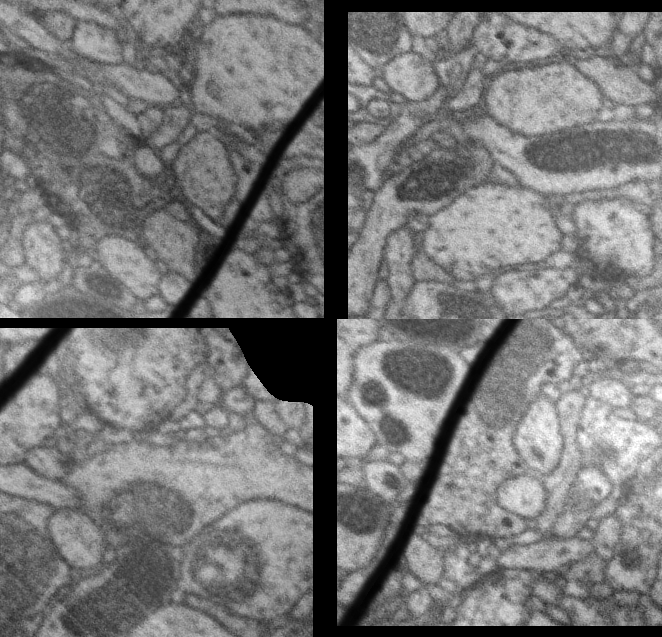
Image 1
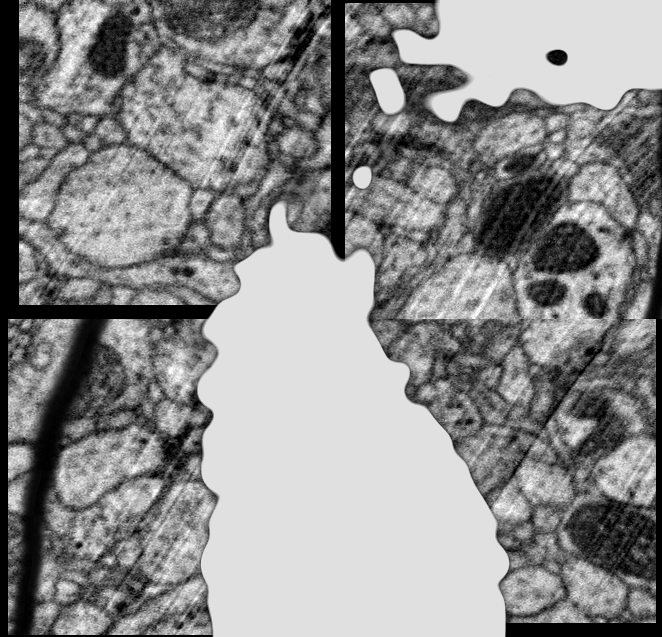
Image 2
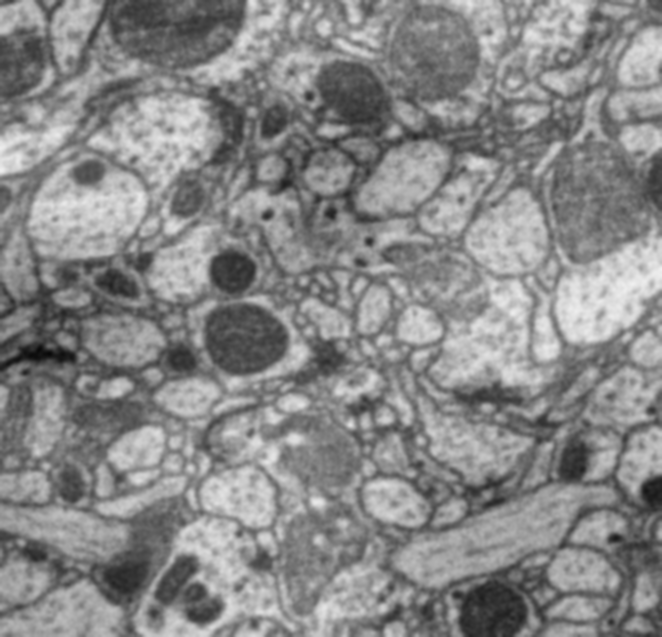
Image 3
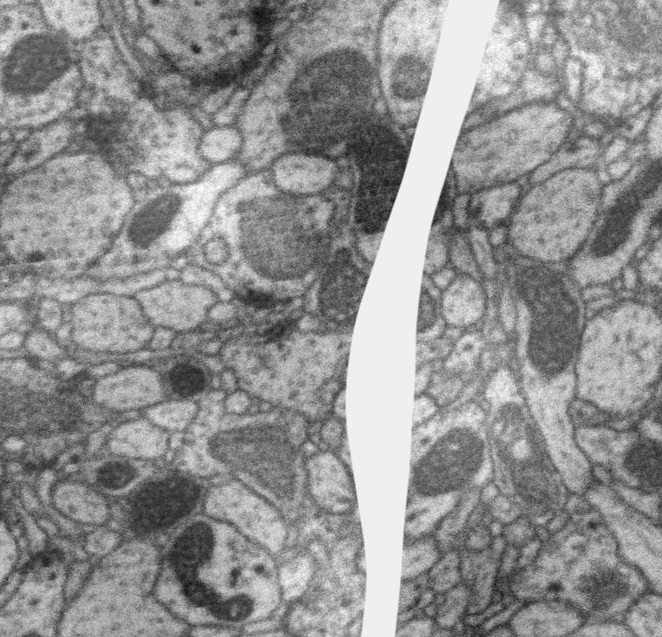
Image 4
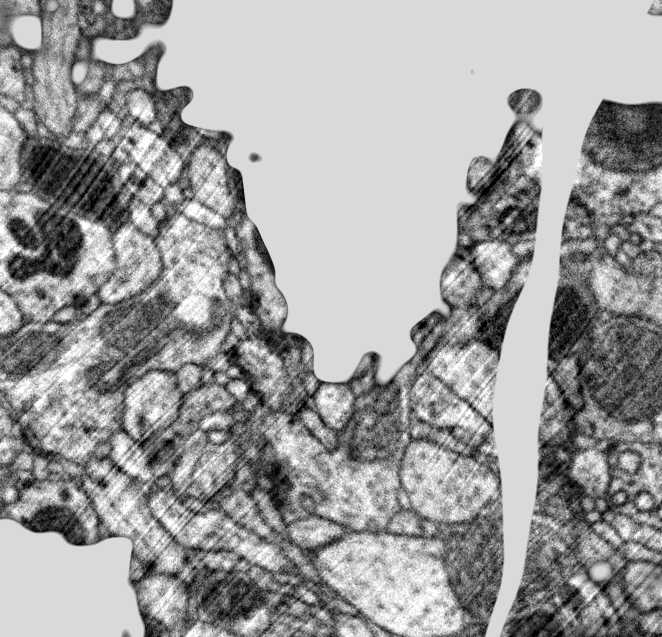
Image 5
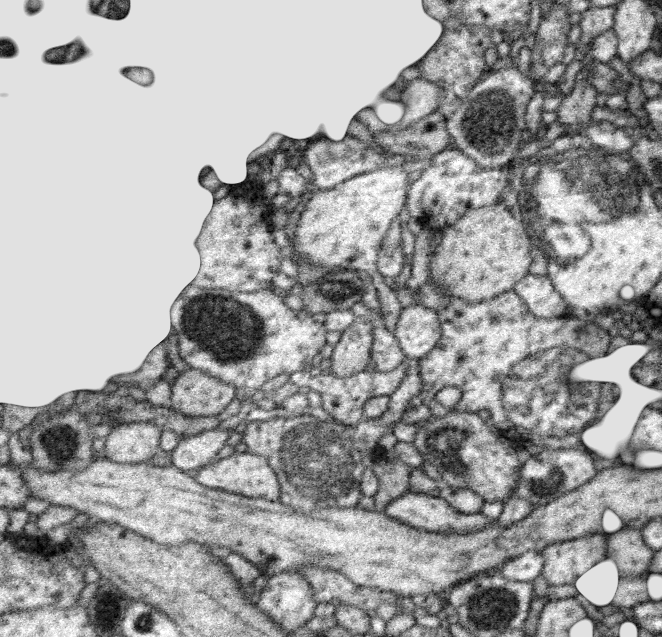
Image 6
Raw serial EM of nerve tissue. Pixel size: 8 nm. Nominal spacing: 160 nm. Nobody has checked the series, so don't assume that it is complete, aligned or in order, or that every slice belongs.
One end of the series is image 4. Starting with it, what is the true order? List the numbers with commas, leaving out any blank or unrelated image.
4, 1, 2, 5, 3, 6

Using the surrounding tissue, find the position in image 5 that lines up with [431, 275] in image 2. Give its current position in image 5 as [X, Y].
[0, 109]

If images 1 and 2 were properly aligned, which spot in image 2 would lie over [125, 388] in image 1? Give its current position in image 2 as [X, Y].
[265, 27]

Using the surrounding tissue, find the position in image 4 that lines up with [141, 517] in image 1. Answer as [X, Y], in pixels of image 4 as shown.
[328, 106]

